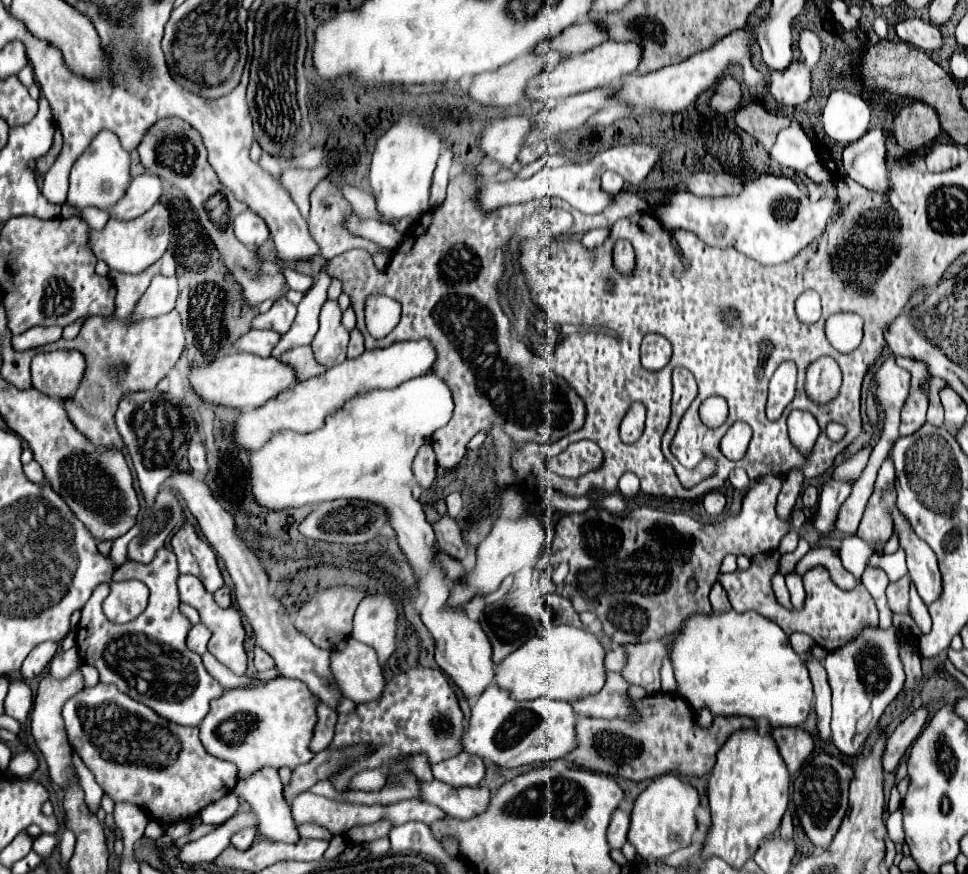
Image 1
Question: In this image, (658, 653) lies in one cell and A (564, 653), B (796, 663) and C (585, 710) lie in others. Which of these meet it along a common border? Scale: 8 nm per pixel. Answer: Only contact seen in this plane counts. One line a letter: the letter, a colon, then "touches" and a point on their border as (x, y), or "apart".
A: apart
B: touches (668, 648)
C: touches (622, 678)

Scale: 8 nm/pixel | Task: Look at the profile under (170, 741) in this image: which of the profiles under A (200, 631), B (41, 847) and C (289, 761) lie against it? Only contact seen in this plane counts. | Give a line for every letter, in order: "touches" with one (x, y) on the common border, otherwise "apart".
A: apart
B: apart
C: touches (215, 755)

